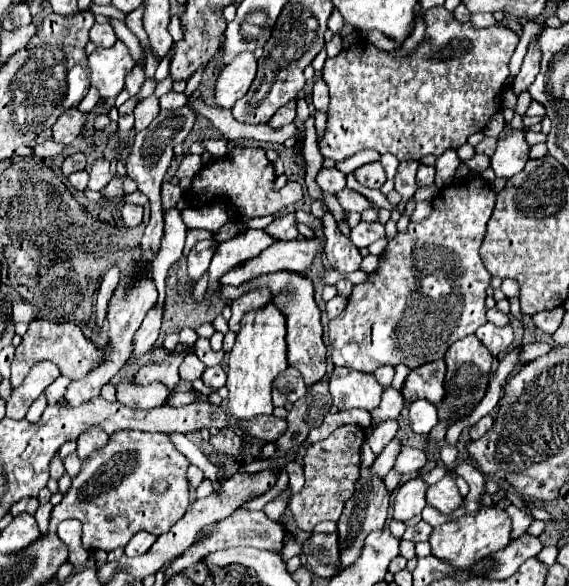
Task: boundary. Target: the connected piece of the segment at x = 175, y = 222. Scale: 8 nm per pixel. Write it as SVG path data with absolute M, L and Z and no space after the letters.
M169 208L163 214L165 228L163 228L163 242L157 258L153 260L153 280L158 290L156 306L163 306L166 298L167 270L183 256L187 226L181 220L181 212L177 208Z

